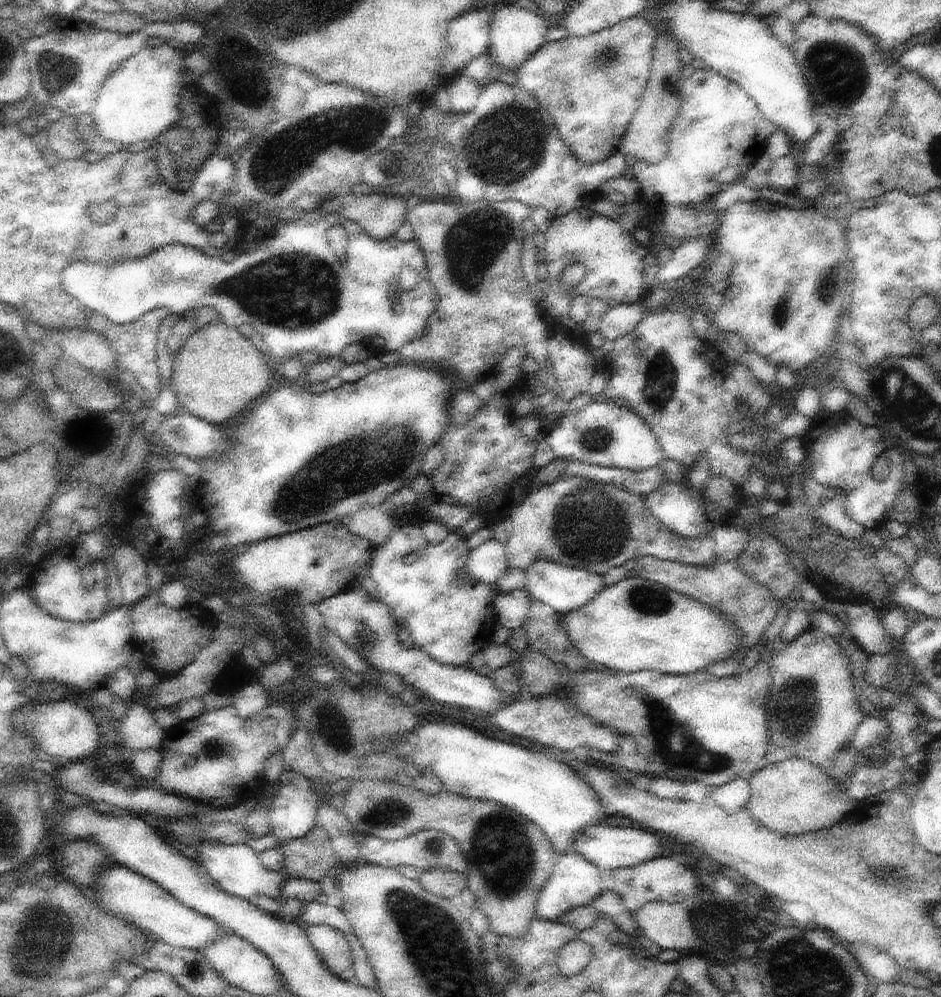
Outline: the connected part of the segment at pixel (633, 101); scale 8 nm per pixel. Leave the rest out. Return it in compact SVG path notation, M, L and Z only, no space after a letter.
M642 15L633 16L586 37L570 35L560 41L548 41L519 68L516 82L554 117L554 124L569 151L585 165L595 165L619 150L648 84L656 43L655 28Z

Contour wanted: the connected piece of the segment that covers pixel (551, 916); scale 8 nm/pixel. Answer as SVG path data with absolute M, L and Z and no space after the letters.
M570 843L569 848L564 851L553 868L546 886L543 886L542 892L537 900L536 915L556 922L559 918L569 910L577 906L592 905L594 899L604 889L602 879L600 879L600 871L598 867L588 862L580 852L576 850L574 844Z

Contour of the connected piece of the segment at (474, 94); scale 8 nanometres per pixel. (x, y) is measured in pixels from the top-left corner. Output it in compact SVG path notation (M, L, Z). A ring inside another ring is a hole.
M460 74L455 80L449 81L445 88L451 98L451 110L469 113L476 108L483 84L468 76Z

